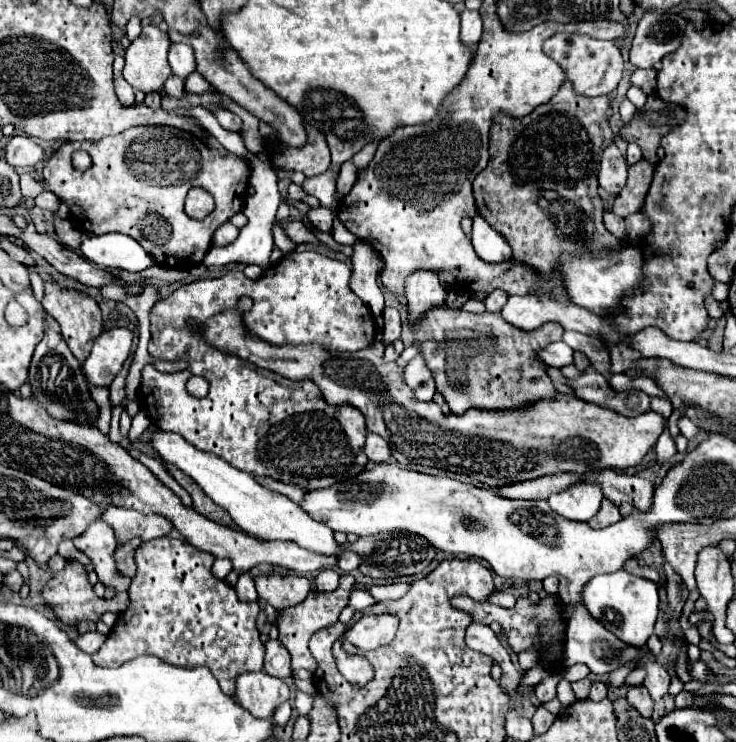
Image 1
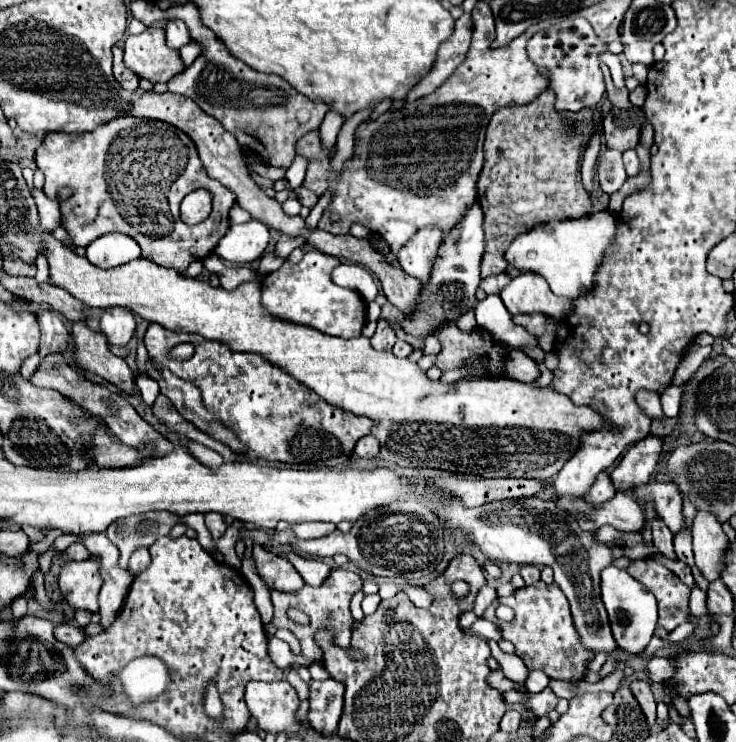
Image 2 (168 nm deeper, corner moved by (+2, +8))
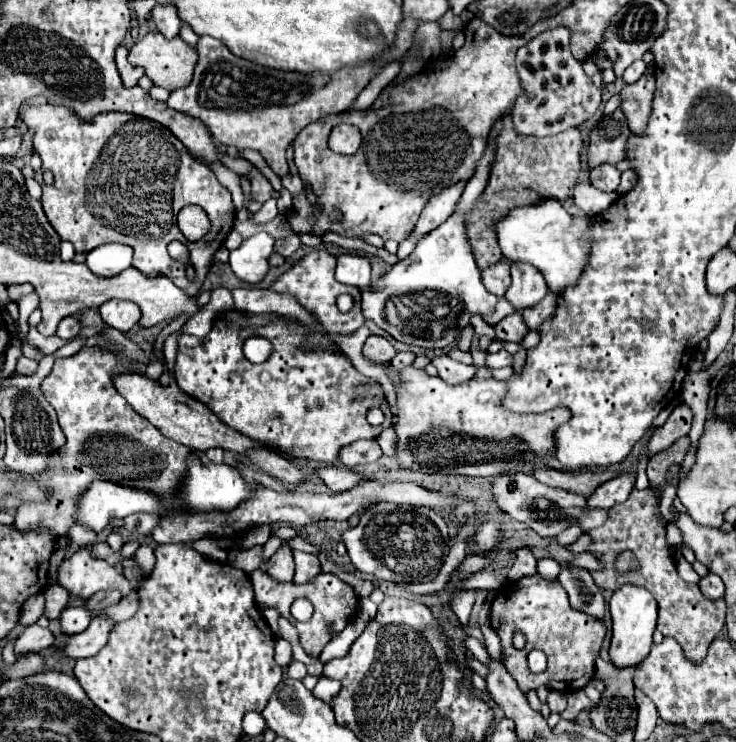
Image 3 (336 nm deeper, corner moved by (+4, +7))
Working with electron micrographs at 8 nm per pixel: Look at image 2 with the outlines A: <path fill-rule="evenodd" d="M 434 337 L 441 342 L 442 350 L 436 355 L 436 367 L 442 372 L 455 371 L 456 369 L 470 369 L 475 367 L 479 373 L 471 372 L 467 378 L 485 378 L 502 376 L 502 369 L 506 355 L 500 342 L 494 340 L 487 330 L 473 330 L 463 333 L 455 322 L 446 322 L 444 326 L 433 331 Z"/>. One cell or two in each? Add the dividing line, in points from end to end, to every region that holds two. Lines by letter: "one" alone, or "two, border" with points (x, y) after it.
A: one

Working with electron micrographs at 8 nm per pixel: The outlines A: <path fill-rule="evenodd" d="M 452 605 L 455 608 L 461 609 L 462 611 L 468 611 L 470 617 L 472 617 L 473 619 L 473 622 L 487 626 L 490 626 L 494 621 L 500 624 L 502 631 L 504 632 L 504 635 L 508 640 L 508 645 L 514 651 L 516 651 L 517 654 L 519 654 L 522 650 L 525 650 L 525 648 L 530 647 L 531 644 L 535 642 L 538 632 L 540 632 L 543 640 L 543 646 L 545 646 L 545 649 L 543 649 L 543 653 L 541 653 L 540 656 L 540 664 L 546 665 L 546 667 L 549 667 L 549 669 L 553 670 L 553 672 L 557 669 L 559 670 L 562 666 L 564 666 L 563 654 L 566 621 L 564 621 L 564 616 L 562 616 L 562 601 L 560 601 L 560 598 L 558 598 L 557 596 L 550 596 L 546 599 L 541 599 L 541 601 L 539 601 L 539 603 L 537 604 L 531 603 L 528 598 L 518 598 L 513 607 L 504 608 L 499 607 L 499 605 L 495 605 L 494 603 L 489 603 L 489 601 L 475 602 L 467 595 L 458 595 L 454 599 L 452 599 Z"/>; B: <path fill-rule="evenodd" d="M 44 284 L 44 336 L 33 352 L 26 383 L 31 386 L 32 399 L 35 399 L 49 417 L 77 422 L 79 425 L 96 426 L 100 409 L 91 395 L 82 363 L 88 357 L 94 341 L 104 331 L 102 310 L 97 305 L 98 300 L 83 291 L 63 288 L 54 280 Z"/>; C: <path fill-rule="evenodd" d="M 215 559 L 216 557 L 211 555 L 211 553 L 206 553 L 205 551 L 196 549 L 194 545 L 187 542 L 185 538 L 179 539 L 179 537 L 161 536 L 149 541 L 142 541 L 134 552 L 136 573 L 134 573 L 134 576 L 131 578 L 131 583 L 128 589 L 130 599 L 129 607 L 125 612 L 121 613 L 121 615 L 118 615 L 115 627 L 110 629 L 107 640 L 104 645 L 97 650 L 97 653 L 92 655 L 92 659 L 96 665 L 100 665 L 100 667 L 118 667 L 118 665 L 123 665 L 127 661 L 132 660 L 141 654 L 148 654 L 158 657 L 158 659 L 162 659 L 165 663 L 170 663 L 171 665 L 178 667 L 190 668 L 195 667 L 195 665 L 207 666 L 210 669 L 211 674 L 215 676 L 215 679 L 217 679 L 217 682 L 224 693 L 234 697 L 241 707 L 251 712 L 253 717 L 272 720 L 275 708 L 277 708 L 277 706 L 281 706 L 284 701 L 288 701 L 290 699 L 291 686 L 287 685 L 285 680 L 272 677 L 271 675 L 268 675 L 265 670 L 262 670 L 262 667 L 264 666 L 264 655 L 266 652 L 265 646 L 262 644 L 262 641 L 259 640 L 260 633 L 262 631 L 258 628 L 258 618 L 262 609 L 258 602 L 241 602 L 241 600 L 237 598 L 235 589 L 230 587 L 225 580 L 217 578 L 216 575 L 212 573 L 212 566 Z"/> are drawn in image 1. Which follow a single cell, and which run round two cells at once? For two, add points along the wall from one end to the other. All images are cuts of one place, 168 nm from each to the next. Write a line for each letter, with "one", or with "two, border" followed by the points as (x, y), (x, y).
A: one
B: two, border (46, 314), (57, 323), (60, 335), (70, 352), (81, 363)
C: two, border (261, 670), (242, 672), (234, 681), (232, 696)

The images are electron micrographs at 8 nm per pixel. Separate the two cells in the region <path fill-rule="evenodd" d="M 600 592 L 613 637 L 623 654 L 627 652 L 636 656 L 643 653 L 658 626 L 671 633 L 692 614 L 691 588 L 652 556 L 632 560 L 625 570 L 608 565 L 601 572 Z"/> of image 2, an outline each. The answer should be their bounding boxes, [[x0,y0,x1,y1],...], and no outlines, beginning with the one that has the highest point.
[[624,557,692,633],[601,564,659,654]]

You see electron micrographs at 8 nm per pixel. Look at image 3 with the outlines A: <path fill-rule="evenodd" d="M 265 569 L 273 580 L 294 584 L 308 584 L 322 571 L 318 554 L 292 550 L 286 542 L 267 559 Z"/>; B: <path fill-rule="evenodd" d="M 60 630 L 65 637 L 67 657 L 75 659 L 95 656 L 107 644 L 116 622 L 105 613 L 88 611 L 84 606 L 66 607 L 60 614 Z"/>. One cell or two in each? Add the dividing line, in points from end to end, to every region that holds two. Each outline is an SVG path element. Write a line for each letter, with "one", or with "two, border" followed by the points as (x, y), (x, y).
A: two, border (292, 550), (290, 552), (294, 568), (293, 581)
B: two, border (96, 615), (82, 631), (71, 634), (68, 637)

